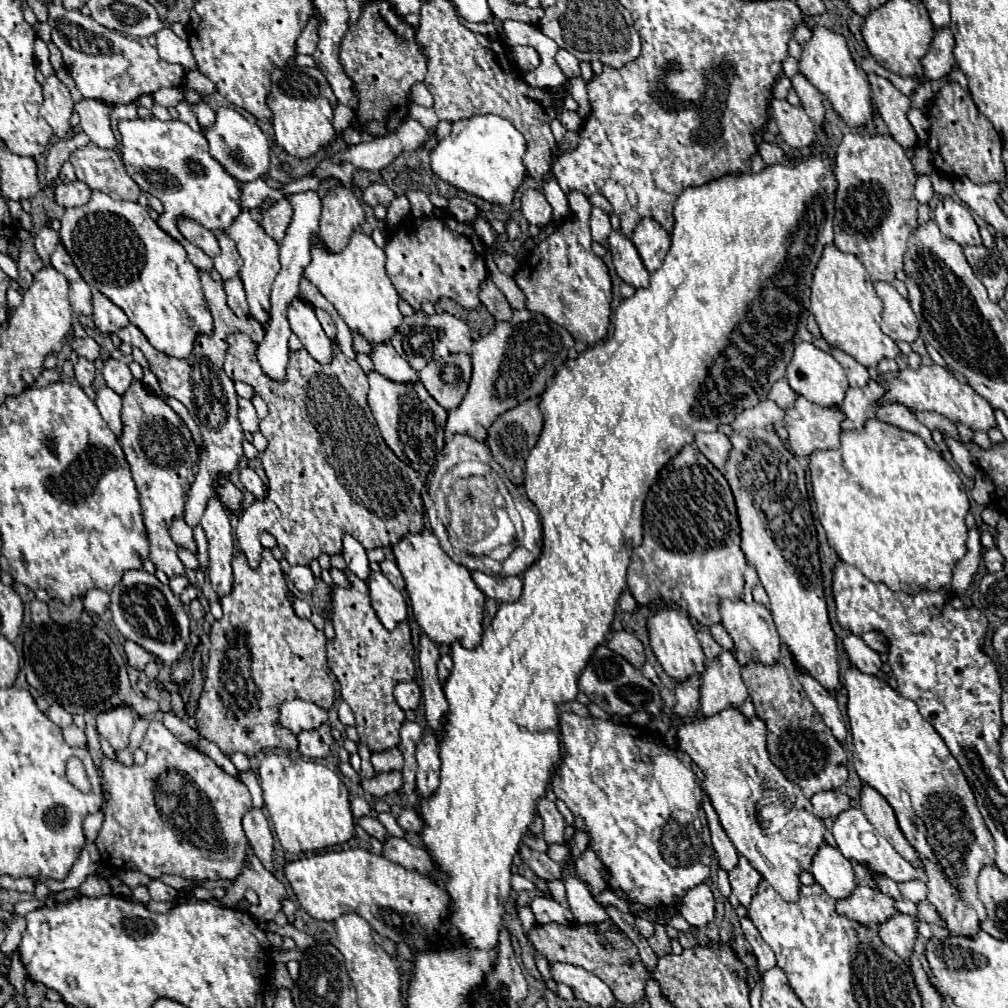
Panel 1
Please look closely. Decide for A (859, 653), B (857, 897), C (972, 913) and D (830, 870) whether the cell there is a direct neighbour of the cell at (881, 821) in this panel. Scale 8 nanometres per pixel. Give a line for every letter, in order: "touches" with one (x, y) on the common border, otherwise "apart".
A: apart
B: apart
C: touches (898, 823)
D: apart

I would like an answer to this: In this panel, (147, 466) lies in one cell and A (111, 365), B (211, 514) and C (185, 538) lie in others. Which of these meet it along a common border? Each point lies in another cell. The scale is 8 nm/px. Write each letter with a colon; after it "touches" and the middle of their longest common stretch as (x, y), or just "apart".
A: touches (127, 388)
B: apart
C: touches (170, 533)

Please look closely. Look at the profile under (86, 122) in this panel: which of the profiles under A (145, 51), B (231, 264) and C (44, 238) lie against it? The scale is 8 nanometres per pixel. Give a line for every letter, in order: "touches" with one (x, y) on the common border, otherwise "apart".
A: touches (99, 101)
B: apart
C: apart

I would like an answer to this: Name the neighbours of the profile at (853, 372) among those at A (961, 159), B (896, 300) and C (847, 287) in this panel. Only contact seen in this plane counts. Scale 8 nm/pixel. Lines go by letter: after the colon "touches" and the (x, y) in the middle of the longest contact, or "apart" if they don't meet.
A: apart
B: apart
C: touches (850, 355)

